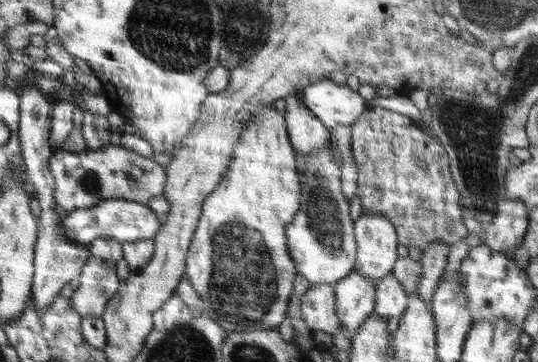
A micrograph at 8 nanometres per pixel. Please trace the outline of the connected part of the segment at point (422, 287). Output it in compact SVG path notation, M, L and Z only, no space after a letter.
M434 241L423 251L420 262L422 263L422 276L417 289L414 291L427 305L431 305L438 281L444 273L449 255L449 245Z

